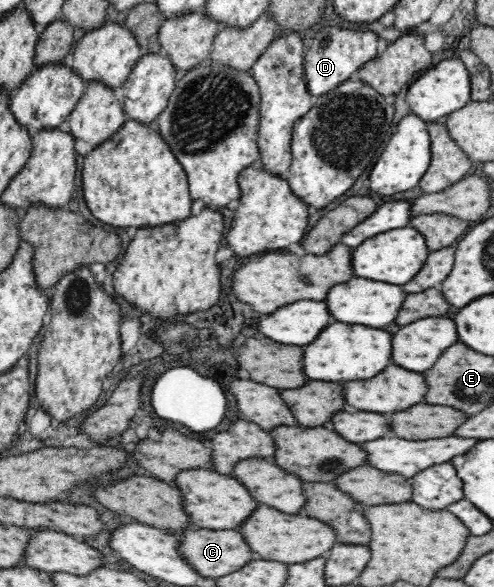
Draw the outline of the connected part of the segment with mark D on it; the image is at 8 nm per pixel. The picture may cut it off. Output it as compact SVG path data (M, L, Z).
M327 25L322 28L320 33L312 38L311 49L308 50L303 63L308 93L317 99L346 82L354 72L359 71L369 60L377 56L378 39L376 34L369 32L366 27L344 30Z

